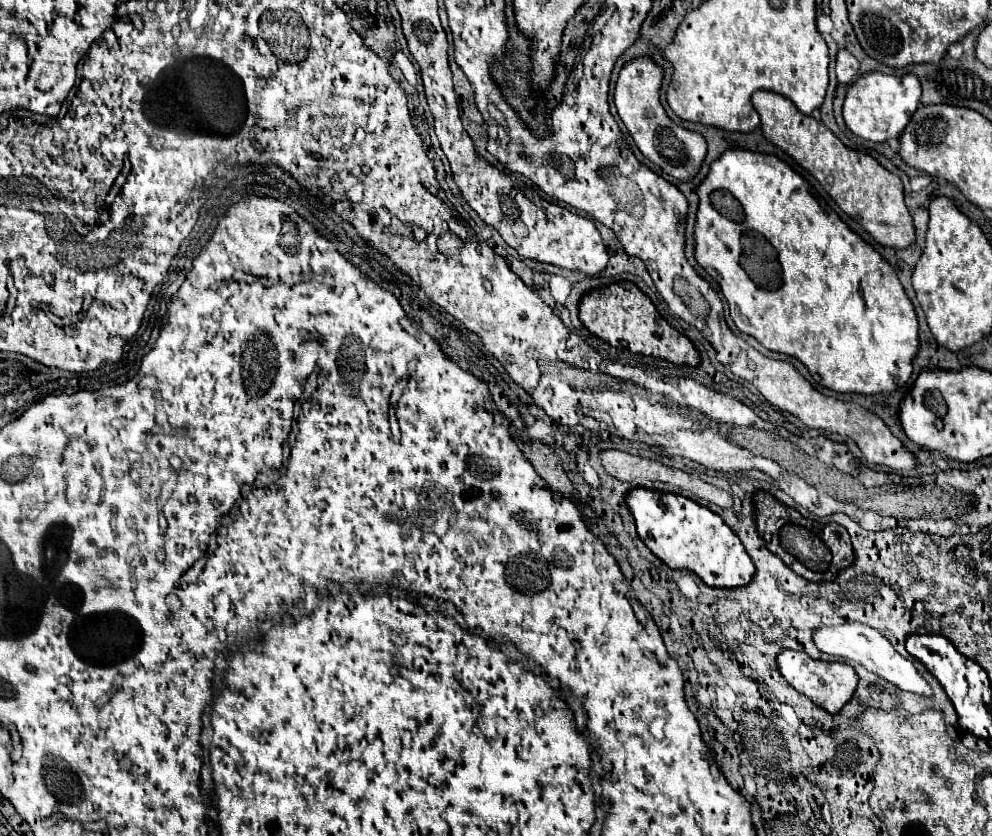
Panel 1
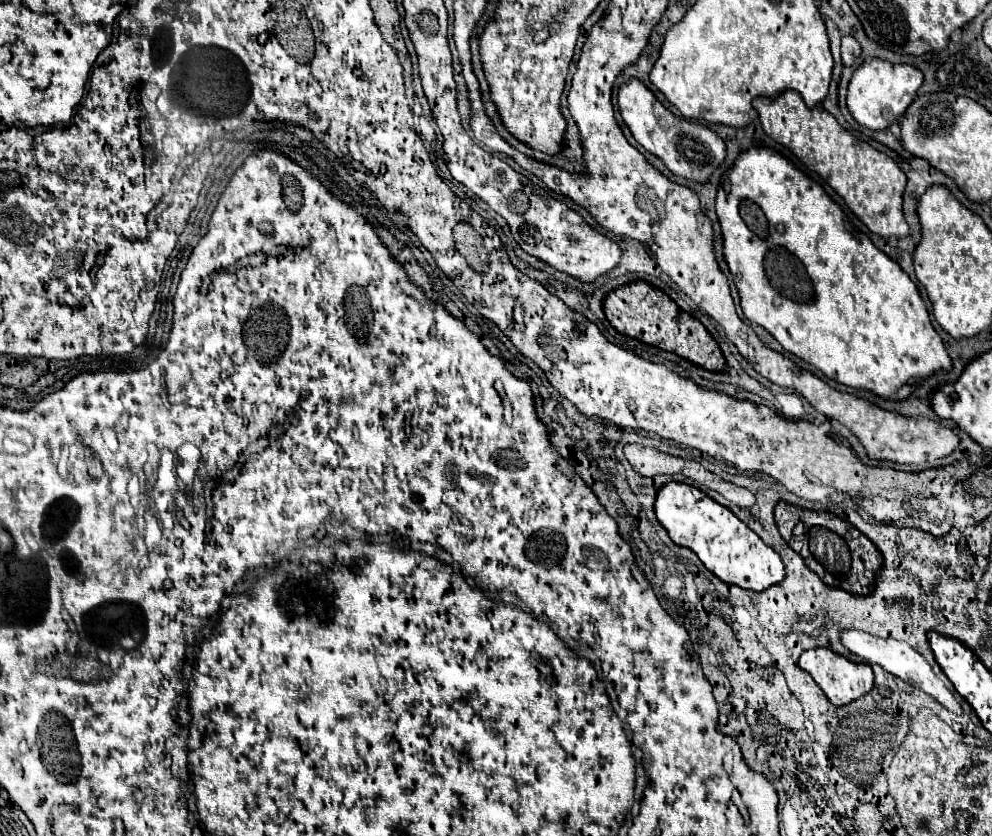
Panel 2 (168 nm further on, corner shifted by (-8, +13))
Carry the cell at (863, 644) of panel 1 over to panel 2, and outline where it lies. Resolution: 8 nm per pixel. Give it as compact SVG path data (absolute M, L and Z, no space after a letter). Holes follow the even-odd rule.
M853 628L853 630L841 630L841 642L843 642L843 646L845 646L849 652L853 652L853 654L857 654L857 656L865 656L865 662L869 662L869 664L879 664L883 670L887 670L887 672L903 678L907 684L915 684L919 690L931 694L933 698L937 698L937 700L939 700L945 708L949 708L951 712L957 712L957 714L961 712L959 702L957 702L955 696L945 688L945 684L935 676L935 672L933 672L933 668L929 666L929 662L927 662L915 648L911 648L907 642L899 642L899 640L893 640L893 638L877 638L877 636L873 636L873 634L867 634L867 632L855 630L855 628Z

